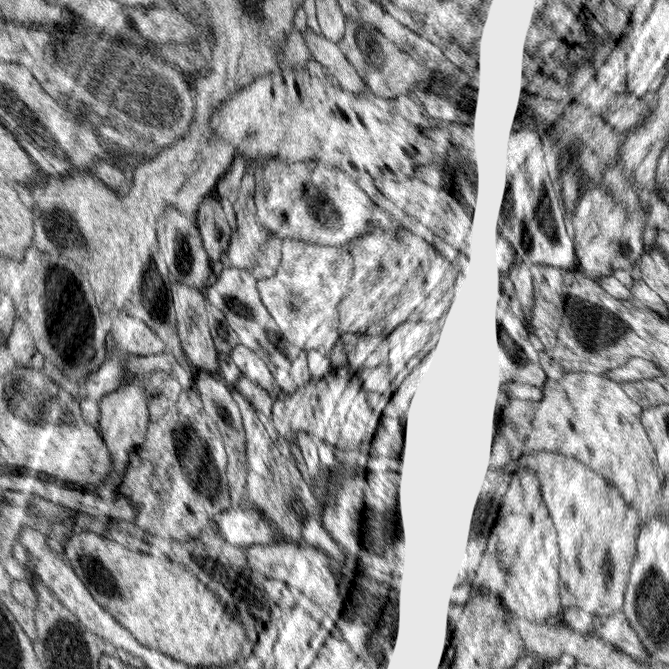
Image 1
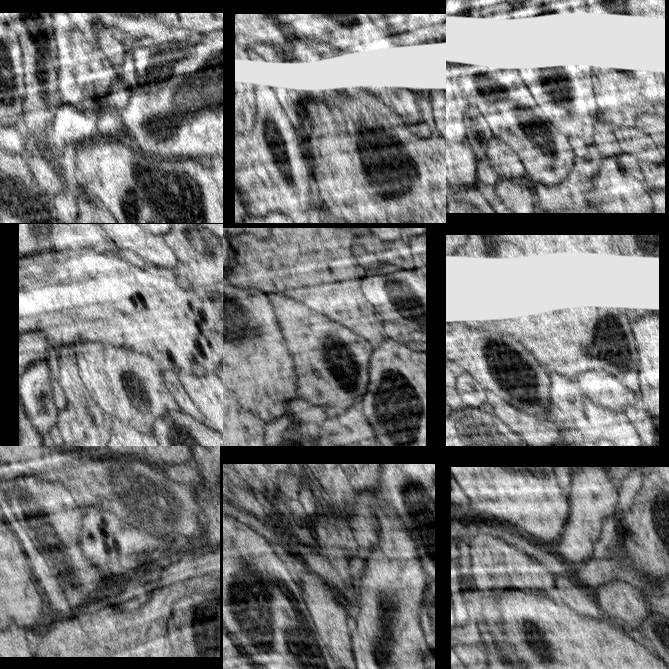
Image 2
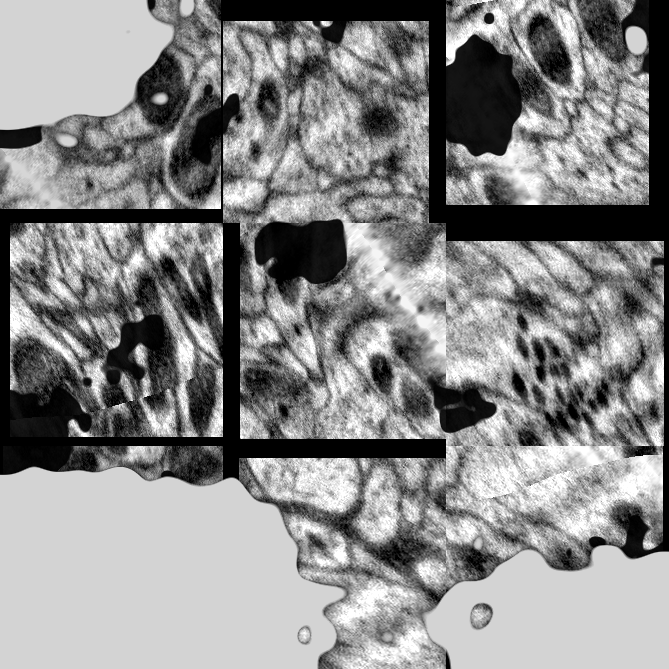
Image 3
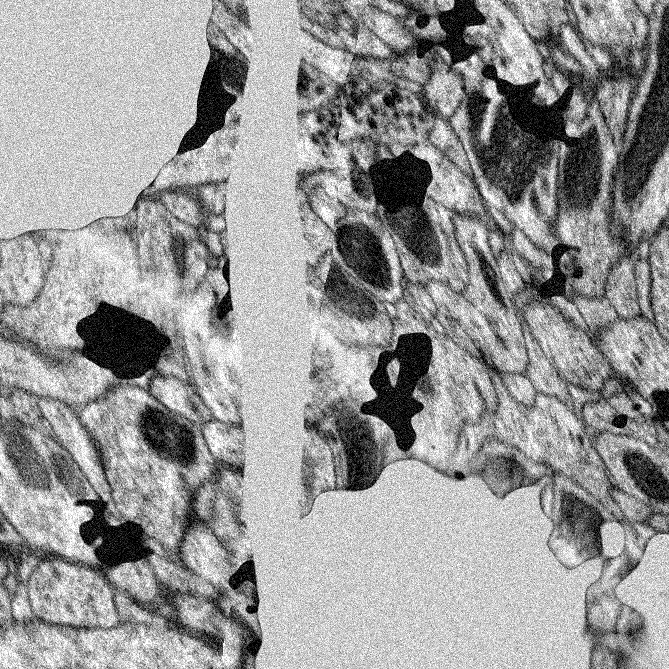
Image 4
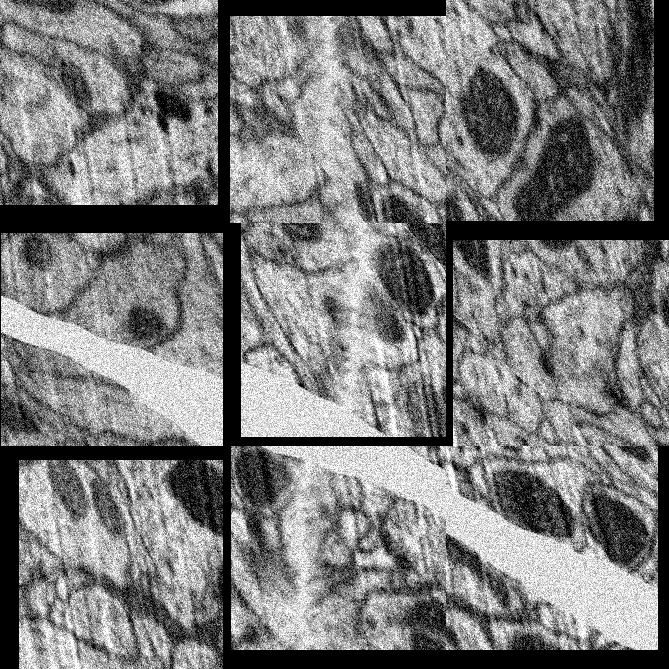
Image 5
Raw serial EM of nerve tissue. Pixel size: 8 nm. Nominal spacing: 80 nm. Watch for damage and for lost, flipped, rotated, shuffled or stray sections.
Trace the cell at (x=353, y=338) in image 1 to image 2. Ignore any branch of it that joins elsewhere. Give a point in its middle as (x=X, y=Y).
(x=636, y=142)

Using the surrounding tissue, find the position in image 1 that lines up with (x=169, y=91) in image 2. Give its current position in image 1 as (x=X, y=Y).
(x=362, y=521)

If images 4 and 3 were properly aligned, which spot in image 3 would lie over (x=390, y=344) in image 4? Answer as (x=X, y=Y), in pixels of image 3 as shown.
(x=569, y=140)

